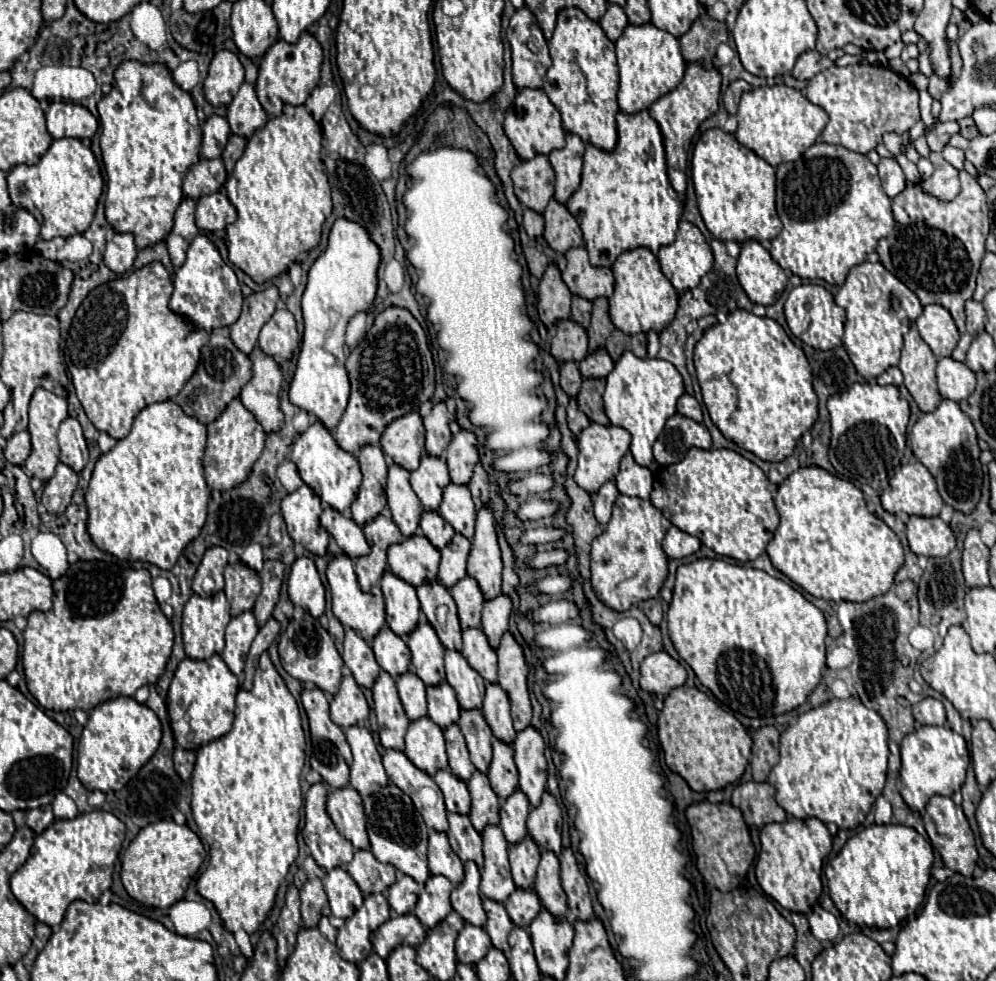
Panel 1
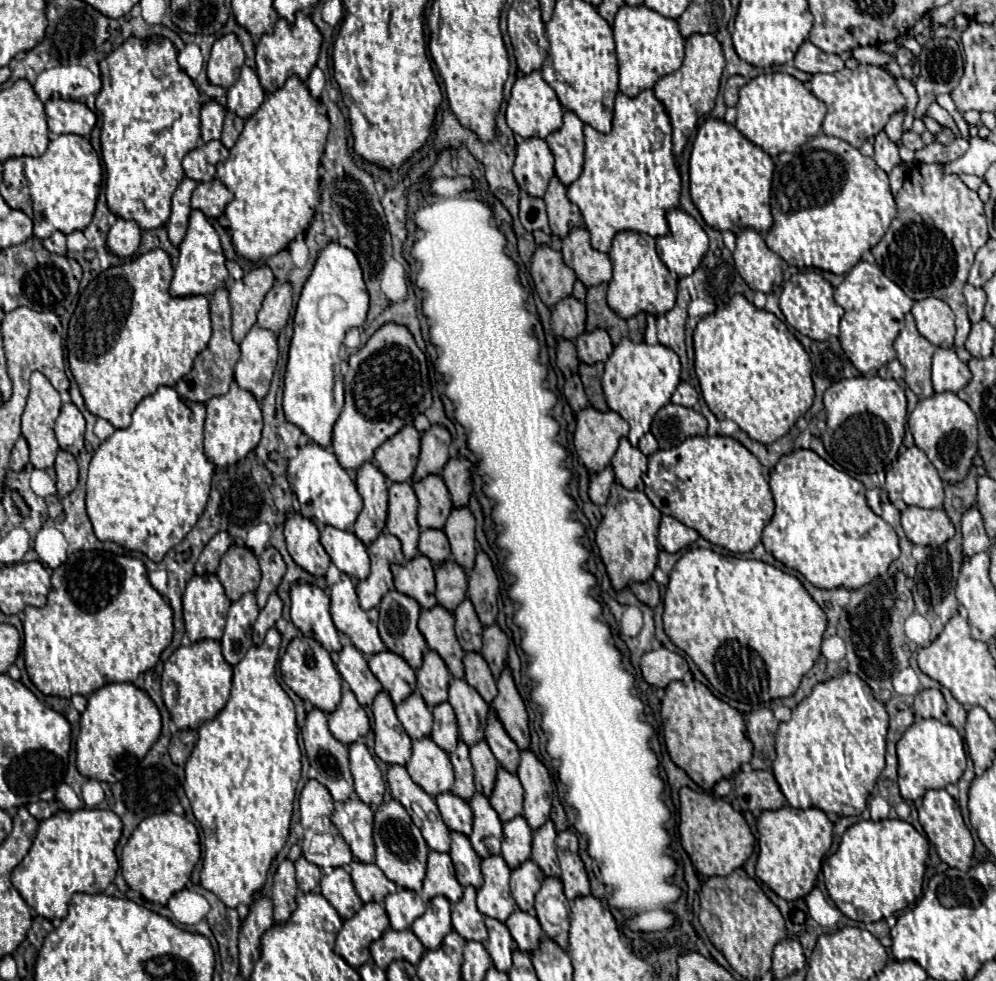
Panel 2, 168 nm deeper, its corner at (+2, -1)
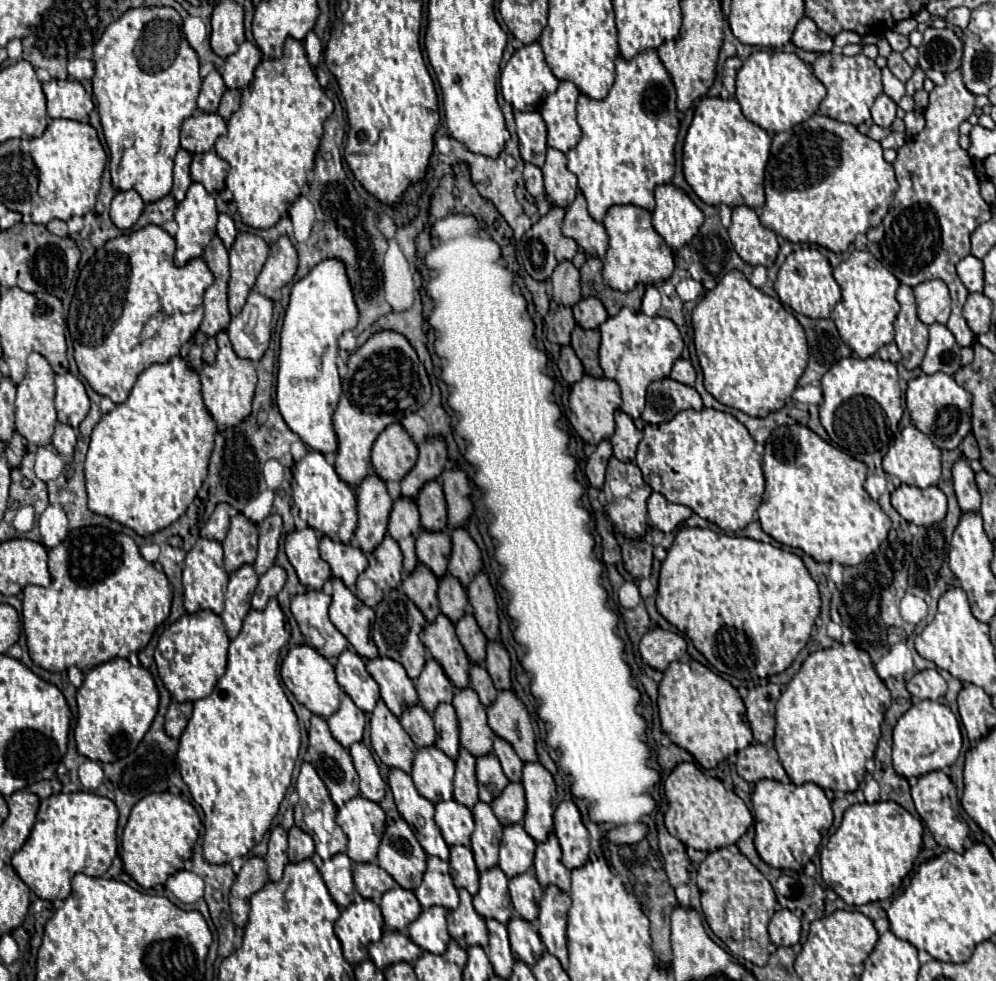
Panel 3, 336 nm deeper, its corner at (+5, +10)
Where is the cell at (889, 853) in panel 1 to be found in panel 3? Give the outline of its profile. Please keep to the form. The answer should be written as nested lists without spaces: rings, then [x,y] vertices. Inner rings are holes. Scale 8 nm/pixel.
[[[897,802],[853,804],[845,810],[843,822],[829,842],[821,848],[821,876],[825,884],[849,906],[863,906],[877,900],[891,898],[903,884],[903,878],[913,870],[923,840],[923,824],[913,818]]]

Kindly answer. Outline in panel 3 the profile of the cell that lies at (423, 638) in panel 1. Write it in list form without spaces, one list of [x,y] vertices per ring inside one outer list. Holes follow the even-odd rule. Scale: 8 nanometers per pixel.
[[[429,656],[427,662],[425,662],[423,672],[415,680],[415,690],[419,694],[421,706],[427,712],[433,712],[439,702],[451,702],[451,698],[455,694],[453,690],[457,690],[457,688],[447,678],[441,664],[433,656]]]

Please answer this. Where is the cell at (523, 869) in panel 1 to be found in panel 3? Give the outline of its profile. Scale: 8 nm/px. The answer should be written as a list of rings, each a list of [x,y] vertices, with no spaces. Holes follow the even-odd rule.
[[[527,870],[523,874],[509,878],[509,892],[511,892],[511,902],[515,910],[521,914],[521,918],[533,922],[539,912],[537,900],[541,898],[541,892],[543,892],[535,874]]]

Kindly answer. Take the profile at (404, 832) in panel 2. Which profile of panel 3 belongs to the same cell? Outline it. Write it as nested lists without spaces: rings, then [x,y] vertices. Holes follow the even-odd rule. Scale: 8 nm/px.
[[[401,816],[385,824],[377,864],[385,872],[389,872],[399,886],[415,890],[421,884],[425,860],[425,850],[421,848],[417,836]]]

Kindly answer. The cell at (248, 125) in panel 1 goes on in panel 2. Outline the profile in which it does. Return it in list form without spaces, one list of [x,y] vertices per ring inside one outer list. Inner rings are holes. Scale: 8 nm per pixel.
[[[244,65],[238,81],[228,89],[228,105],[226,107],[230,111],[234,111],[236,115],[240,115],[242,119],[246,119],[252,113],[256,113],[256,109],[260,107],[264,97],[266,97],[266,93],[258,81],[256,71]]]

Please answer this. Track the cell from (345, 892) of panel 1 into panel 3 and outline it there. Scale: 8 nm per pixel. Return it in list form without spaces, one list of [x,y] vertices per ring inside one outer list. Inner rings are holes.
[[[345,852],[333,856],[331,860],[323,862],[319,872],[321,872],[321,876],[327,884],[327,890],[333,896],[335,904],[339,908],[347,908],[355,898],[355,884],[353,884],[353,878],[351,878],[349,856]]]

